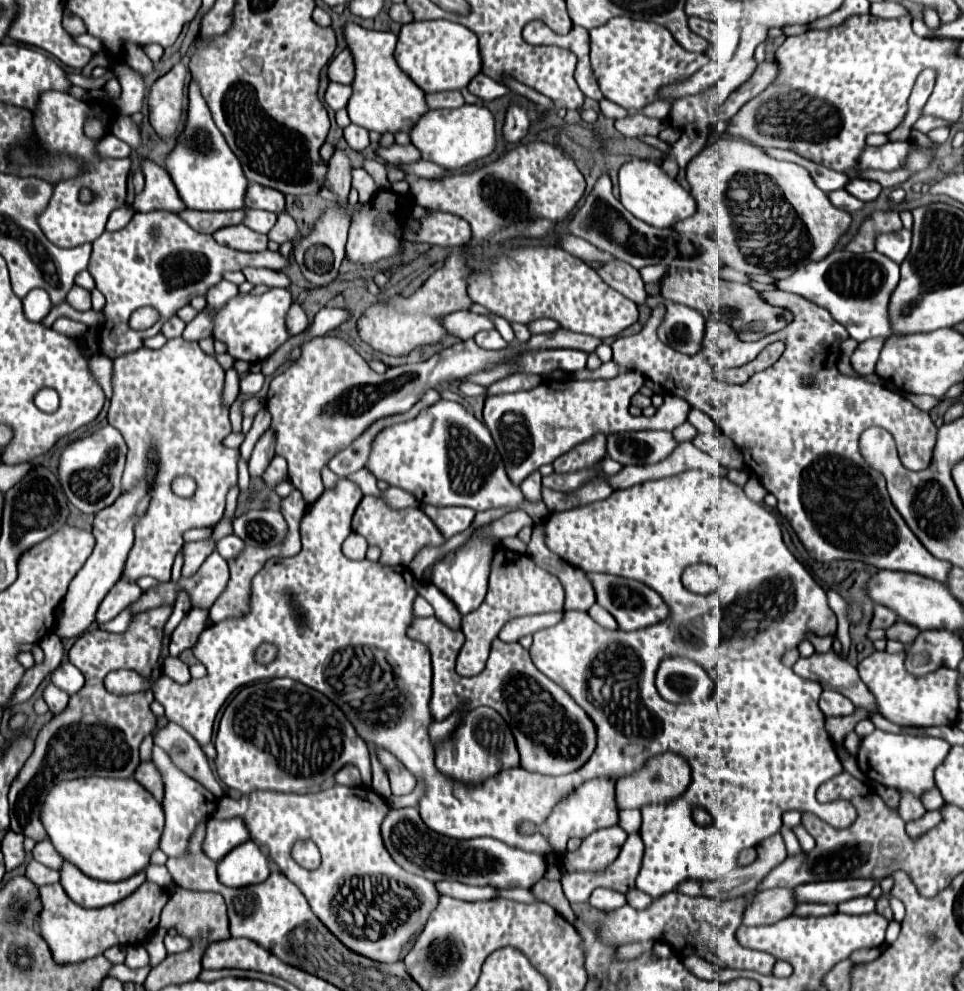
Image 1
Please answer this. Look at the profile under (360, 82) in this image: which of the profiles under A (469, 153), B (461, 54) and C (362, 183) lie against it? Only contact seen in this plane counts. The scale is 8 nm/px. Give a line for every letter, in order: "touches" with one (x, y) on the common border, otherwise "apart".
A: touches (419, 121)
B: touches (403, 70)
C: apart

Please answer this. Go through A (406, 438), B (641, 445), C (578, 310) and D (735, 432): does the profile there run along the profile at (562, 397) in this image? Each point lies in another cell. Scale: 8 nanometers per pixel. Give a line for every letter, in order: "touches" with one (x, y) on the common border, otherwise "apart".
A: touches (500, 454)
B: touches (639, 430)
C: apart
D: touches (679, 396)

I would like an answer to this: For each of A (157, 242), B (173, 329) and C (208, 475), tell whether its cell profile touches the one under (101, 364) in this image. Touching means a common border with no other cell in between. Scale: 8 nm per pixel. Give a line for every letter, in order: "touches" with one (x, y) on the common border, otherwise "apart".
A: touches (106, 356)
B: apart
C: touches (112, 380)

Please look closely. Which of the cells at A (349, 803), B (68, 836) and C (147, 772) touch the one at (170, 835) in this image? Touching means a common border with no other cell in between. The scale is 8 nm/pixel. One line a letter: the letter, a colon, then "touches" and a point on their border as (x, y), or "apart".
A: touches (216, 806)
B: touches (164, 824)
C: touches (161, 777)

